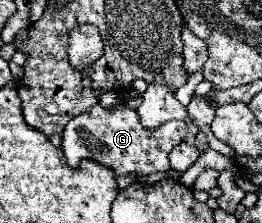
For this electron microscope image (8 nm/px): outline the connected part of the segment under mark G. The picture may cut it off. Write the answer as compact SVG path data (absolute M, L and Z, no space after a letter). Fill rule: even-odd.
M101 104L93 106L89 114L81 114L73 118L65 126L63 134L63 152L67 158L67 164L71 168L79 168L81 160L93 160L97 164L103 164L115 172L115 176L125 176L125 174L153 174L153 172L163 172L169 180L179 180L181 172L175 172L169 166L169 152L183 142L187 134L185 122L173 120L149 134L137 118L137 112L127 108L127 106L115 106L113 112L105 110Z

